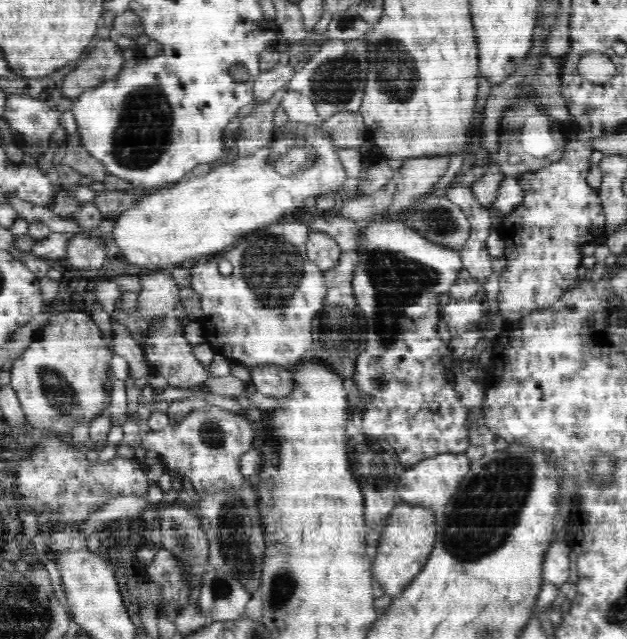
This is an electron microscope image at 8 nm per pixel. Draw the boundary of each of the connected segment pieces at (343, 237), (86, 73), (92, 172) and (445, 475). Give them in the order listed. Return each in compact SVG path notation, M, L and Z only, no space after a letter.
M334 214L333 218L315 217L310 224L307 225L310 231L325 232L329 234L339 245L342 251L357 250L359 245L361 224L351 219Z
M110 40L98 42L88 54L88 58L82 60L80 66L64 78L62 92L66 94L66 98L76 98L78 94L107 82L120 72L124 56L116 44L117 42Z
M76 131L66 139L66 154L62 156L62 164L70 166L83 176L88 176L94 181L103 181L107 175L105 166L88 153L81 145L81 138Z
M442 451L439 454L432 455L431 458L415 463L414 466L402 473L395 490L396 499L402 503L417 503L420 507L433 508L434 512L438 514L447 506L470 467L471 463L464 451L461 453Z

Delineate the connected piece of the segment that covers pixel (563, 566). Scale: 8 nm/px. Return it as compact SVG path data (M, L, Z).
M551 542L544 555L543 580L560 588L570 574L570 548L564 542Z

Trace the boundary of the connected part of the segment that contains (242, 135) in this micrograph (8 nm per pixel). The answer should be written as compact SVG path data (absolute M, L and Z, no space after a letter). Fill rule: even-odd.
M276 94L270 101L258 105L250 114L240 119L240 132L235 142L240 157L270 148L276 128L274 112L281 101L282 95Z

